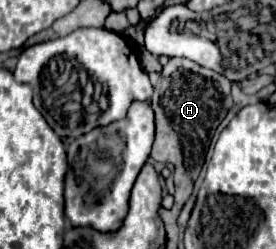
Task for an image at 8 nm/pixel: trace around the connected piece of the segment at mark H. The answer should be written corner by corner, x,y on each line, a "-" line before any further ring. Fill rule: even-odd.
169,58
169,62
163,66
161,78
163,80
155,84
155,92
151,96
157,126
151,158
163,164
169,162
173,166
175,188
181,186
193,192
191,184
195,184
201,172
211,136
233,106
231,82
225,76
185,58

